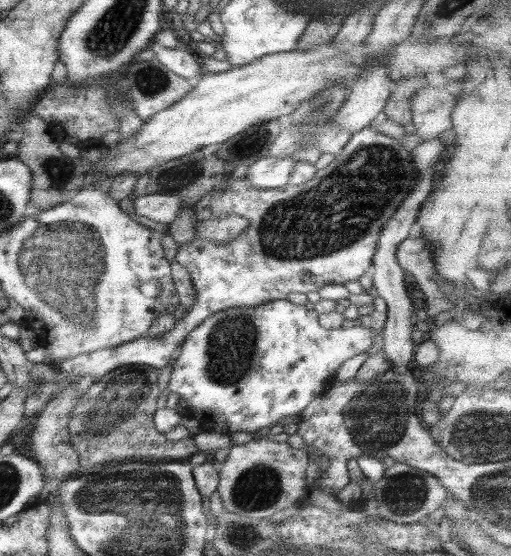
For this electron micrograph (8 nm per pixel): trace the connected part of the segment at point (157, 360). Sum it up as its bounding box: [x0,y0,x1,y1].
[57,126,416,382]

